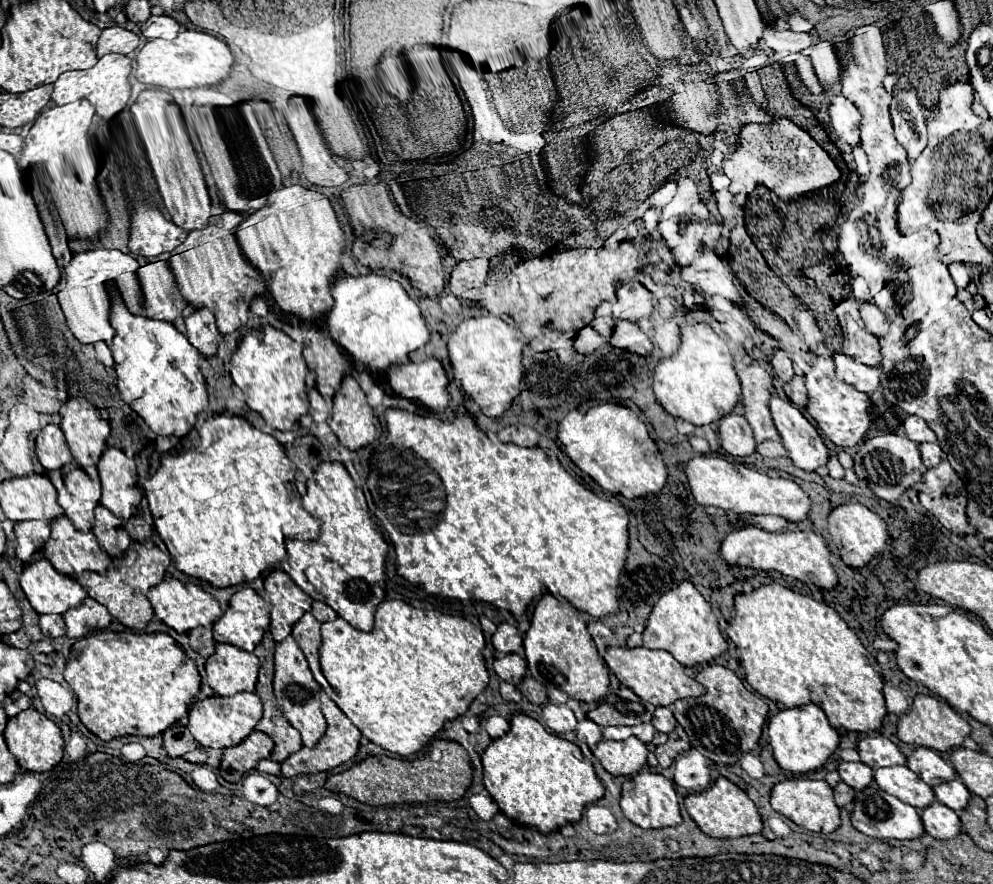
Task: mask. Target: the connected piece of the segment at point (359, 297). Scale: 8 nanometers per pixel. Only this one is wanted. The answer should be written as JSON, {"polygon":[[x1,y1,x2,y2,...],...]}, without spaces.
{"polygon":[[384,274,344,276,332,284,334,306,328,314,330,336,352,356,371,370,384,370,390,364,406,364,408,354,428,344,430,332,418,304,406,294,400,282]]}

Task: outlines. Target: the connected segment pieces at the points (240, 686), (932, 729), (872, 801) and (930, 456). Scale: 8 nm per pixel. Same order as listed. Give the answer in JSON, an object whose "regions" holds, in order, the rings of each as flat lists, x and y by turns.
{"regions":[[[216,644,216,650,206,660,206,678,218,696,234,696,238,692,254,692,258,678,258,658,234,644]],[[916,694,912,708,900,716,898,722,898,740,914,746,926,746,936,752,950,752,958,746,962,746,964,738,970,734,970,724,952,708,946,700,928,696,928,694]],[[870,784,868,788,856,792,850,820,858,832,882,840,912,840,924,834,924,826,920,824,920,812,914,806,904,804,896,796,890,796,888,792,880,790,876,784]],[[922,442,920,456,922,456,922,462,926,468,934,468,942,460,942,448,936,442]]]}

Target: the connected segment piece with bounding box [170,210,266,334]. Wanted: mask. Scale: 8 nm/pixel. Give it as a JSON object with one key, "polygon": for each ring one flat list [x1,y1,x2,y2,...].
{"polygon":[[230,210,212,216,206,230,190,232,186,242,180,244,170,257,170,267,184,300,194,308,210,308,222,334,230,334,244,326,248,320,250,302,266,290,264,278,244,258,236,242,236,230,243,221,240,213]]}

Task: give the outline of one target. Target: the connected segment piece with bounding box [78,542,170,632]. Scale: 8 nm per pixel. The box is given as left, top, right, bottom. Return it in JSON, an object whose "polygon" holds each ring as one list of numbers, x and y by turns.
{"polygon":[[132,542,128,546,128,550,124,552,124,556,112,560,112,564,104,576,96,574,96,572,84,572,78,578,78,582,88,592,88,596,94,598,96,602,100,602,102,606,106,606,108,612,116,620,120,620,124,626,128,626,132,630,142,632,146,628,146,624,150,622,150,618,154,616,154,610,146,598,146,592,148,592,148,588,152,588,164,580,168,564,170,564,170,556,164,554,158,546]]}

